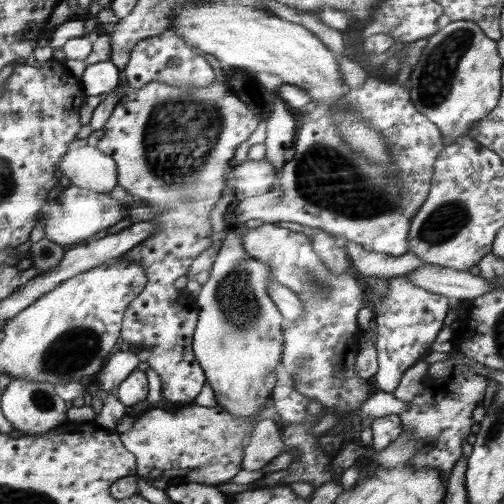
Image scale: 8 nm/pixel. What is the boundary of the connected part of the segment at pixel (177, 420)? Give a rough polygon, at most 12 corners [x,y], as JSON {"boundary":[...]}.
{"boundary":[[152,407],[121,441],[138,477],[217,486],[244,465],[252,418]]}

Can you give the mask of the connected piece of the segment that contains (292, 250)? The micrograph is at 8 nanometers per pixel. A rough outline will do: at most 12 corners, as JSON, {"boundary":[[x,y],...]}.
{"boundary":[[263,223],[242,246],[306,314],[288,322],[293,388],[346,416],[376,388],[354,370],[362,290],[310,236]]}

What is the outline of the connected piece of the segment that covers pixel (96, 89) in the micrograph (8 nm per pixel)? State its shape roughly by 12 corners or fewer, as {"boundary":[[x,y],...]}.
{"boundary":[[112,61],[87,65],[81,78],[86,94],[110,93],[120,69]]}

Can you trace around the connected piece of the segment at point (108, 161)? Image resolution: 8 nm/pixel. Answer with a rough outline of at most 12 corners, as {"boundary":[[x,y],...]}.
{"boundary":[[92,146],[62,154],[71,186],[108,193],[118,184],[113,156]]}

